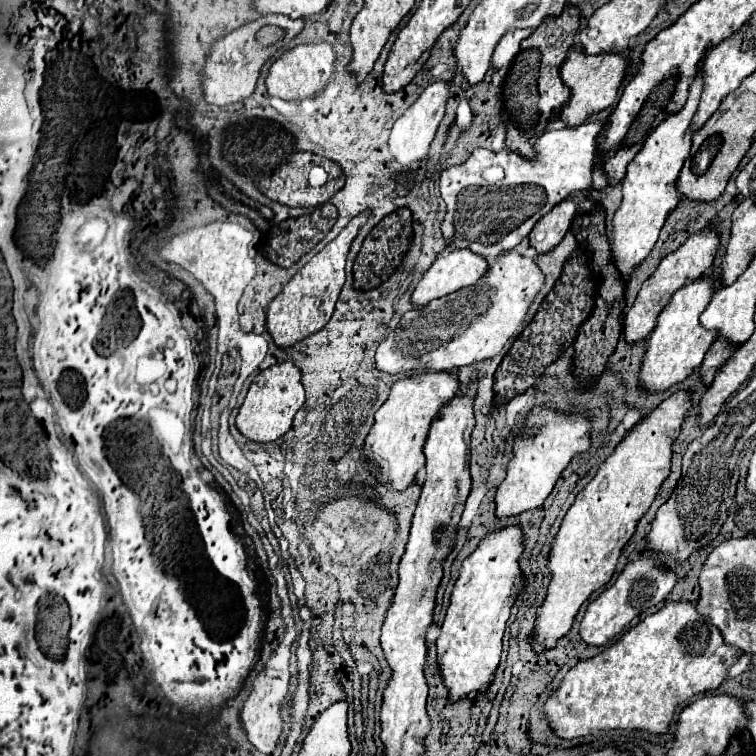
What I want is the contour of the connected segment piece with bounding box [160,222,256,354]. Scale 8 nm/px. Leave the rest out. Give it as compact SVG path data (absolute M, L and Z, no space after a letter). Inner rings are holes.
M212 222L202 228L192 228L182 234L176 234L170 238L164 248L160 248L160 254L168 262L176 262L182 268L186 268L190 274L194 274L204 288L214 296L216 300L216 312L218 312L218 344L220 354L222 350L230 350L240 346L244 340L244 332L238 326L238 300L244 292L244 288L252 282L256 276L256 264L248 256L248 244L250 244L250 230L236 222Z

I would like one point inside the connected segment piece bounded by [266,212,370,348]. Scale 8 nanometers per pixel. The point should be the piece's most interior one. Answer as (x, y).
(305, 305)

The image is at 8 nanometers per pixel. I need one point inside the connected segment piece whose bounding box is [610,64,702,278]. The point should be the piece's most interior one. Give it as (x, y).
(650, 187)

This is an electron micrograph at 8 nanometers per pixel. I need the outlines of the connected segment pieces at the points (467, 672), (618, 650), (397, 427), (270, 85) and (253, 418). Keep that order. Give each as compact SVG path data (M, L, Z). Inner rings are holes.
M504 526L488 532L476 550L462 562L460 576L454 582L450 606L446 612L446 620L442 624L442 634L436 640L438 648L438 664L444 684L450 690L450 700L460 700L468 694L476 694L484 684L488 684L500 664L502 652L502 636L506 630L506 622L516 604L516 596L524 588L524 576L520 570L520 558L524 554L524 532L520 526Z
M668 602L664 608L646 616L642 622L624 632L624 636L602 654L582 660L574 668L570 668L562 678L556 694L544 704L544 714L548 716L554 734L560 738L578 738L610 728L648 730L662 734L670 730L676 710L684 706L688 698L706 690L716 690L728 678L730 666L740 656L742 652L726 644L718 628L714 628L710 620L698 614L696 602Z
M422 372L394 382L388 400L376 412L376 422L364 444L364 454L378 466L378 480L382 484L394 490L404 490L412 484L416 472L424 466L422 450L430 424L440 416L440 410L458 394L458 390L460 382L450 372Z
M326 42L316 44L300 44L288 50L284 56L280 56L268 72L266 88L270 96L282 98L286 102L298 102L316 96L320 90L326 88L330 76L332 76L332 64L334 64L334 50Z
M280 362L266 370L262 370L250 384L250 390L240 406L236 416L236 428L240 434L254 442L274 442L284 436L290 426L292 418L304 404L304 386L302 386L302 372L294 362Z

